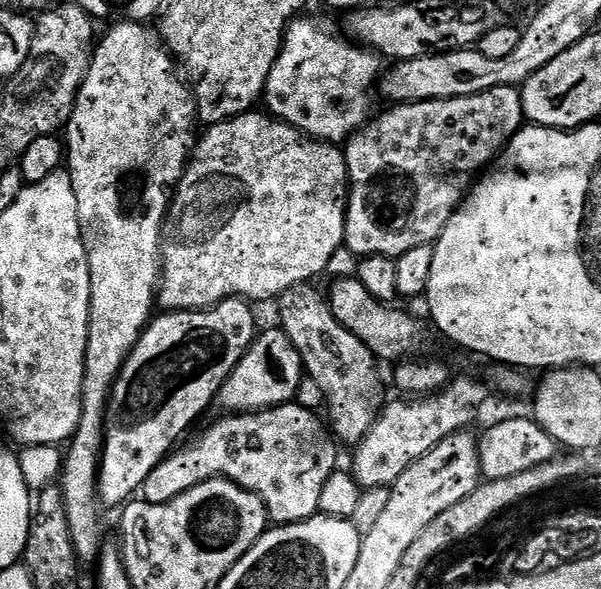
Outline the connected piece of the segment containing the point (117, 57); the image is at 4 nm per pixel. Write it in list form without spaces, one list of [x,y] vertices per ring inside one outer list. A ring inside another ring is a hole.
[[[122,21],[113,26],[104,38],[99,38],[92,50],[90,71],[82,83],[76,106],[66,126],[66,168],[74,183],[74,199],[78,199],[78,219],[92,284],[88,350],[84,356],[84,386],[80,392],[80,425],[70,438],[62,470],[70,535],[76,554],[84,563],[95,562],[101,556],[106,541],[104,525],[100,522],[102,494],[98,488],[98,478],[106,444],[108,399],[128,362],[128,356],[153,320],[152,308],[157,308],[158,290],[162,285],[164,223],[168,220],[174,190],[180,184],[184,168],[198,140],[196,98],[189,82],[180,81],[176,74],[177,62],[168,52],[157,30],[135,21]]]

